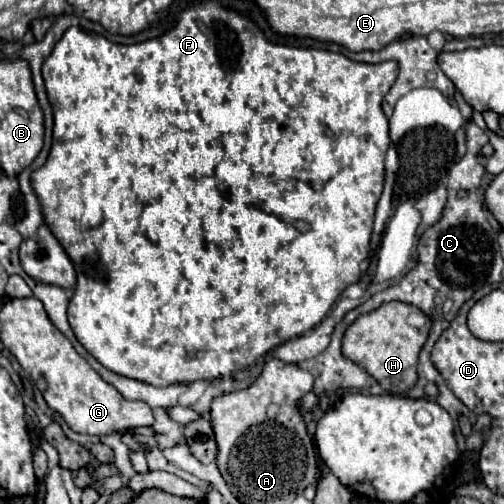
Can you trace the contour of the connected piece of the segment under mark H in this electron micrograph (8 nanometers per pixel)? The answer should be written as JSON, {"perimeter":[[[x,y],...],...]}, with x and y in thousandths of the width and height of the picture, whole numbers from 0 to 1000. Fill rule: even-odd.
{"perimeter":[[[768,599],[756,603],[748,615],[716,623],[681,667],[681,706],[712,722],[716,730],[736,742],[764,778],[772,782],[804,782],[827,758],[827,706],[839,690],[847,663],[855,655],[855,635],[831,611],[804,603],[804,599]],[[815,623],[831,623],[839,635],[831,647],[812,639]]]}

